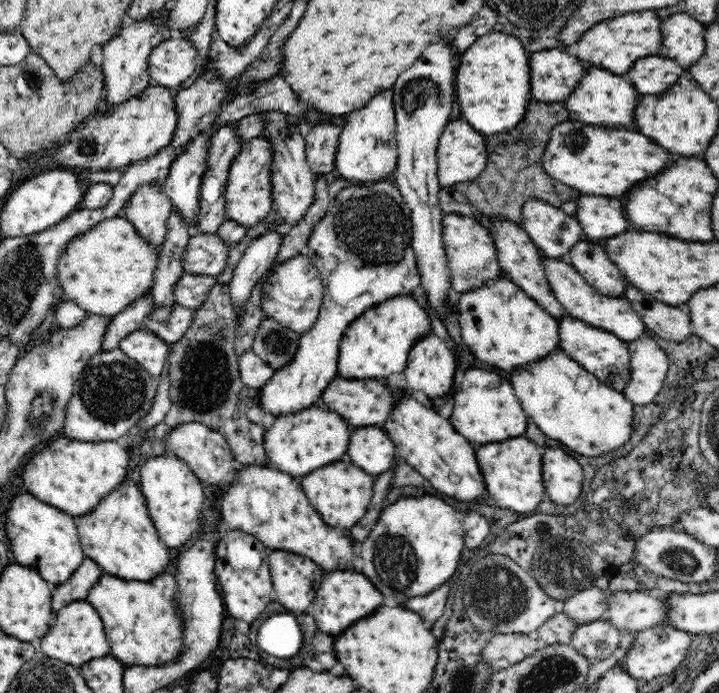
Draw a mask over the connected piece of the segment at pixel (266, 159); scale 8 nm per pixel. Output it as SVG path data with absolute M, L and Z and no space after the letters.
M258 135L242 146L242 150L230 164L226 180L226 190L223 192L224 206L228 220L242 224L250 229L258 222L266 219L273 209L272 187L270 180L270 162L272 150L266 135Z

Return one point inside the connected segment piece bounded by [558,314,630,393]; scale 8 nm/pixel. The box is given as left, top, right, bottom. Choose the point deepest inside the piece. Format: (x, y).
(603, 354)

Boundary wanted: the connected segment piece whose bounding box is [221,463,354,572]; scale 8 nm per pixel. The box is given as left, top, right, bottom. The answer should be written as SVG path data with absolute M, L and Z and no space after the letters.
M269 463L248 464L238 470L228 492L223 494L221 511L228 529L255 536L268 550L298 553L319 564L325 572L342 568L354 570L352 537L346 536L340 528L330 528L308 504L300 484Z

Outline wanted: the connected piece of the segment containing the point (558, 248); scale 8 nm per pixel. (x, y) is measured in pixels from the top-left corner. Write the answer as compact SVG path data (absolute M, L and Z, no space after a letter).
M542 200L523 204L521 228L547 258L566 257L566 252L585 240L583 229L575 216L568 216Z

